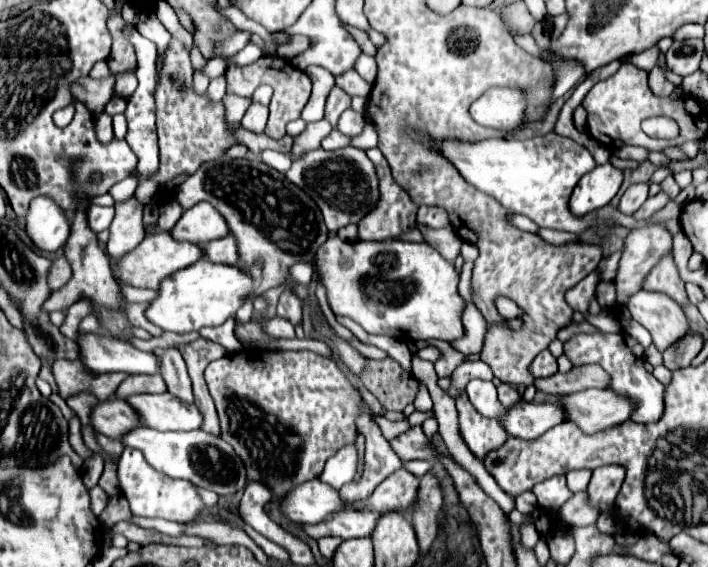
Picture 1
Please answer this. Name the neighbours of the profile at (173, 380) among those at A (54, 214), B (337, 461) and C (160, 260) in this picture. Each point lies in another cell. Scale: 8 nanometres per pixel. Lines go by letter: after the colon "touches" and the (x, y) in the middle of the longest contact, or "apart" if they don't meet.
A: apart
B: apart
C: apart

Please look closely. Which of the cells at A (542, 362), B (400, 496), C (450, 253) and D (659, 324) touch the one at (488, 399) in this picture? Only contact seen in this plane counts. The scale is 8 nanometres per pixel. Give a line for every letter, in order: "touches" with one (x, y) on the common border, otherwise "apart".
A: apart
B: apart
C: apart
D: apart

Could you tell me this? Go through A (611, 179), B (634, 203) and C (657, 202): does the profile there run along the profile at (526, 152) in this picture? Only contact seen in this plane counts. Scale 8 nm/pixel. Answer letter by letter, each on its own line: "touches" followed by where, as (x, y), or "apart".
A: touches (570, 196)
B: touches (623, 213)
C: touches (640, 219)

